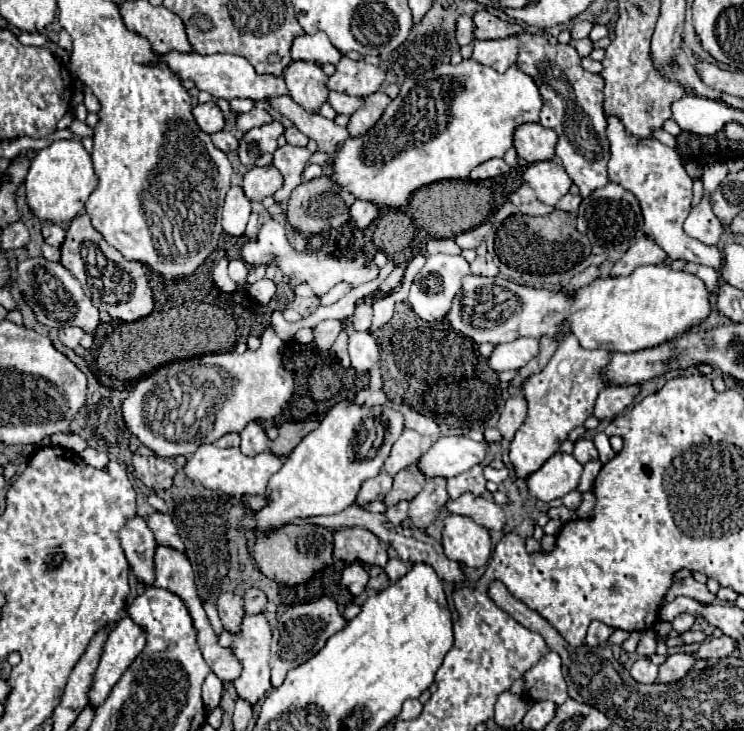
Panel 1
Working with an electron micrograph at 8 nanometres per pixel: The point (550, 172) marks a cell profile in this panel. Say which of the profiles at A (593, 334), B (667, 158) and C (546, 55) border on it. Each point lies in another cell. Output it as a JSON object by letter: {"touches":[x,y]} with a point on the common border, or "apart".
{"A":"apart","B":"apart","C":{"touches":[564,169]}}

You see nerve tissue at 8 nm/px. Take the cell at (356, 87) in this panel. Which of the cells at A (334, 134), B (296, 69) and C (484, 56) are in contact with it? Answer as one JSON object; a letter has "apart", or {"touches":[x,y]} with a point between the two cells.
{"A":"apart","B":{"touches":[326,84]},"C":"apart"}

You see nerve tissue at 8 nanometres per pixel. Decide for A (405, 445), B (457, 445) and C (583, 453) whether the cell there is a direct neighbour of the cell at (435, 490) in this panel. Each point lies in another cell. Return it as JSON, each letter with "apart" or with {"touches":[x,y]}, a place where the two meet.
{"A":"apart","B":{"touches":[437,476]},"C":"apart"}

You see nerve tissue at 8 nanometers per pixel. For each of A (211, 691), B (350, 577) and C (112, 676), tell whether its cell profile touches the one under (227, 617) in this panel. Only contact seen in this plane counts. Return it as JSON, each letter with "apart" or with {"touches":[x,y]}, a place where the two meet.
{"A":"apart","B":"apart","C":"apart"}

